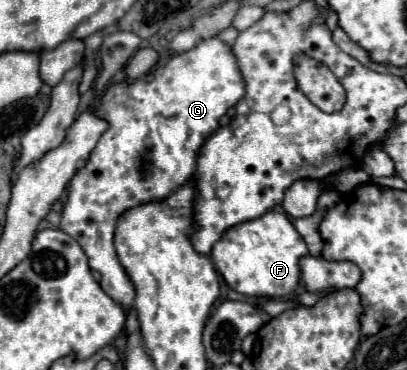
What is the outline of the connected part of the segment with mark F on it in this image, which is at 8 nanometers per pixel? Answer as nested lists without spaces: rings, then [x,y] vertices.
[[[266,212],[264,216],[250,220],[250,222],[242,222],[236,224],[232,228],[228,228],[222,238],[214,244],[212,248],[212,262],[216,264],[216,268],[220,270],[220,274],[224,276],[226,284],[230,288],[234,288],[236,292],[244,294],[244,296],[264,296],[264,298],[280,298],[280,296],[288,296],[292,294],[298,284],[300,284],[300,258],[308,254],[308,248],[302,240],[302,236],[296,232],[292,220],[282,214],[282,212]]]

